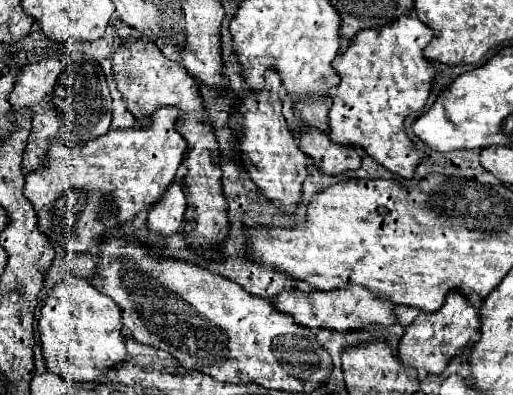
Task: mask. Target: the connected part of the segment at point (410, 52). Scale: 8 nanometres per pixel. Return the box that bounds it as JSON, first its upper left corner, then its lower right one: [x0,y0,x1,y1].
[330,16,436,180]

